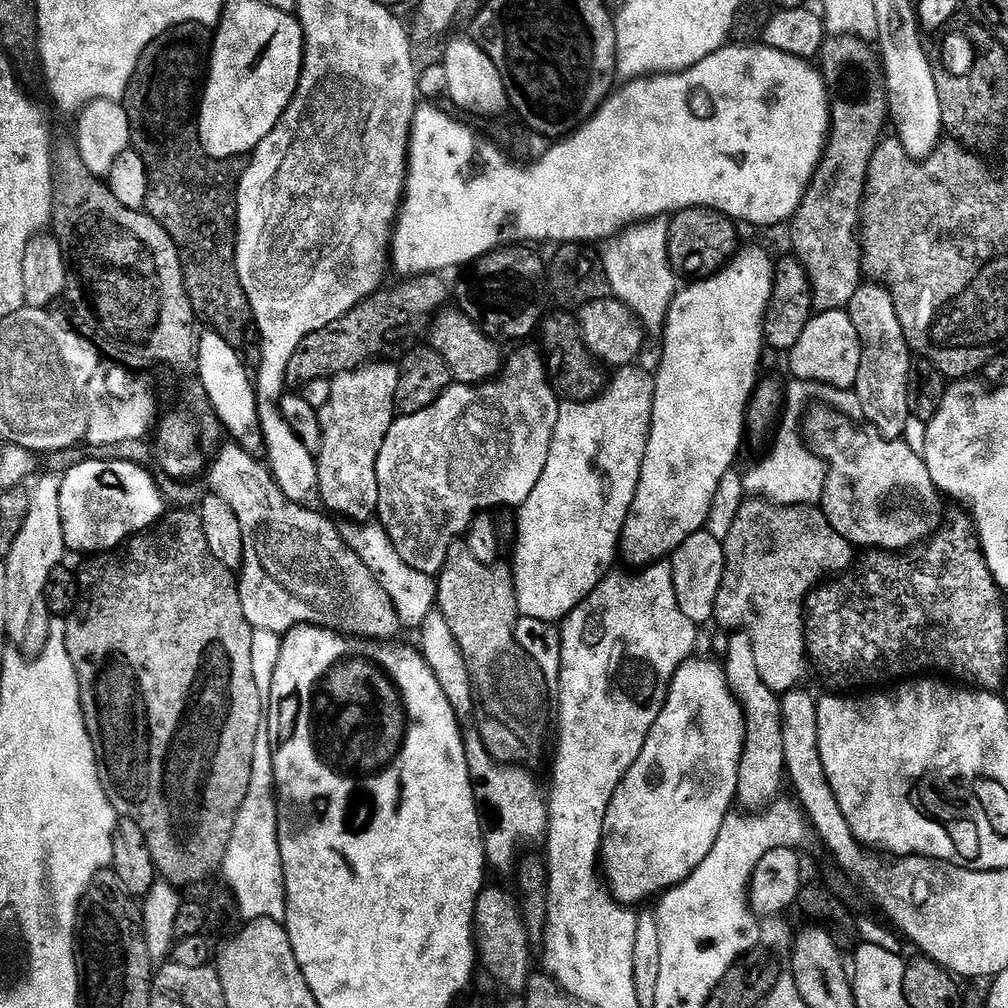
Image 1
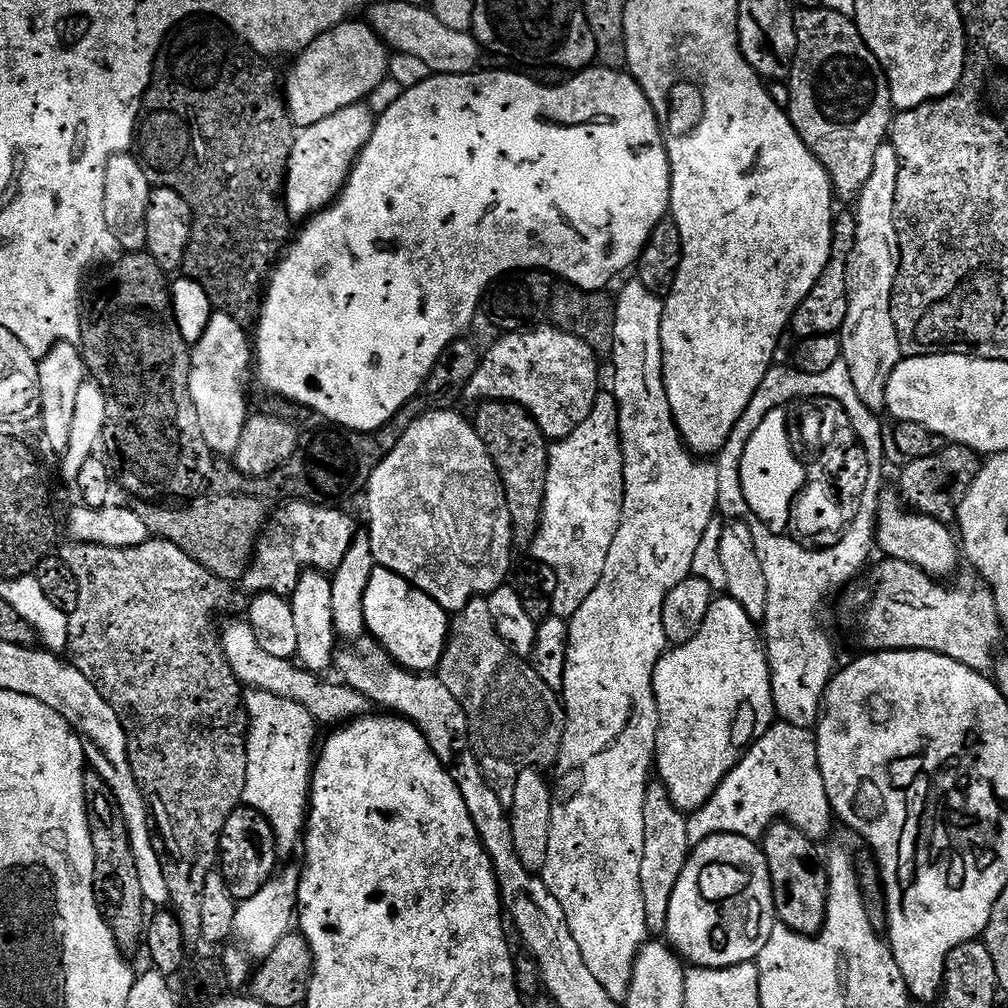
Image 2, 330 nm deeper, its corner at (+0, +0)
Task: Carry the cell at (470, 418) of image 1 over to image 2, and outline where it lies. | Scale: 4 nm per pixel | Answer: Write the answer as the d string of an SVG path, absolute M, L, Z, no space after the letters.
M456 410L432 411L436 412L428 412L425 416L424 413L417 415L415 422L408 427L406 434L402 434L402 438L394 446L394 450L390 450L390 454L384 456L383 462L376 467L374 474L370 474L370 482L366 489L366 497L368 496L366 535L372 547L372 557L376 559L379 567L390 570L416 588L421 588L427 596L438 601L444 607L445 612L455 614L462 611L471 600L486 598L494 590L505 587L507 580L504 579L507 576L509 579L514 568L514 563L512 564L512 552L514 553L512 523L510 522L510 506L506 498L506 490L500 481L500 472L496 468L496 463L490 458L482 438L476 433L473 421L469 417L467 420L466 417L452 412Z

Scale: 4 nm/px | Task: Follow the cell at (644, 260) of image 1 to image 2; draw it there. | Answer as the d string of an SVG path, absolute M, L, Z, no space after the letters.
M632 278L632 281L621 290L620 296L615 297L616 301L616 325L614 326L614 350L610 357L610 363L616 367L616 388L614 387L614 395L616 397L616 405L618 406L618 422L620 423L620 449L622 450L622 458L624 459L624 505L622 506L622 518L618 526L618 534L614 534L614 542L610 542L610 554L606 554L606 570L602 570L602 582L598 582L598 586L594 586L594 594L590 594L590 598L586 598L586 602L582 602L582 610L578 610L578 614L574 614L568 621L568 661L566 662L566 670L564 671L564 687L562 689L562 703L564 705L564 741L560 747L560 756L556 759L554 765L554 773L556 772L556 780L554 776L554 791L552 794L552 817L550 818L550 850L546 850L546 866L544 867L542 878L546 882L546 886L550 890L550 894L554 894L554 898L558 898L558 902L562 906L562 910L566 914L566 922L570 926L570 934L574 934L574 942L578 942L578 950L582 950L582 958L586 958L586 966L590 966L590 974L594 974L594 978L598 978L598 982L602 982L602 986L606 986L606 994L610 994L610 998L624 1002L628 998L628 983L632 981L632 967L636 961L636 956L640 952L640 947L649 939L650 933L646 926L646 906L642 903L642 842L646 842L646 822L642 819L642 806L646 806L646 790L650 783L650 777L654 772L654 757L656 755L656 735L660 729L660 719L658 718L658 706L654 698L654 670L656 663L664 656L666 649L669 647L668 639L664 633L662 626L662 606L664 599L670 594L670 590L674 590L674 586L678 586L678 582L682 582L686 577L692 575L692 563L694 562L694 553L698 550L698 542L702 542L702 538L706 534L708 528L713 527L714 521L717 519L718 509L718 470L715 463L708 458L697 458L692 451L684 443L684 439L680 436L678 426L674 422L674 414L670 410L670 402L666 398L666 386L664 385L664 359L662 358L662 318L664 317L664 300L657 293L646 290L646 286L642 286L639 279Z

